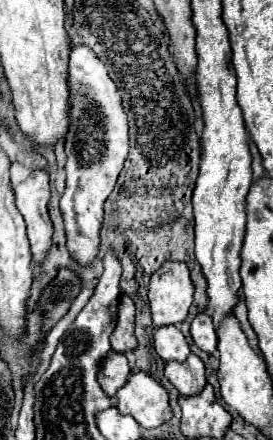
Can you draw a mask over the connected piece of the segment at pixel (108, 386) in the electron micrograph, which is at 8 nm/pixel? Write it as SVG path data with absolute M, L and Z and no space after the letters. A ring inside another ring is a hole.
M109 351L103 367L101 367L101 373L99 373L99 385L103 387L103 391L113 397L125 383L127 383L127 377L131 373L131 367L129 367L129 361L123 353L113 353Z

